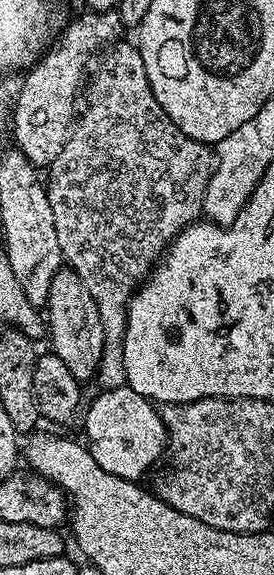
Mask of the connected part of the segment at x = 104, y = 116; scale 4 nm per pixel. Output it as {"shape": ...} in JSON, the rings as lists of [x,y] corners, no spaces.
{"shape":[[[125,40],[119,41],[111,45],[101,58],[102,63],[93,67],[84,90],[86,111],[77,115],[60,156],[56,156],[49,166],[50,182],[48,178],[45,188],[52,204],[56,240],[60,240],[65,265],[77,272],[84,288],[92,292],[92,300],[96,300],[100,312],[100,324],[104,324],[106,343],[96,382],[102,390],[108,390],[126,385],[122,355],[126,307],[135,290],[150,277],[150,271],[167,253],[174,237],[203,213],[202,201],[214,171],[216,154],[207,143],[193,142],[184,136],[172,116],[156,104],[137,45],[130,43],[129,46]]]}

